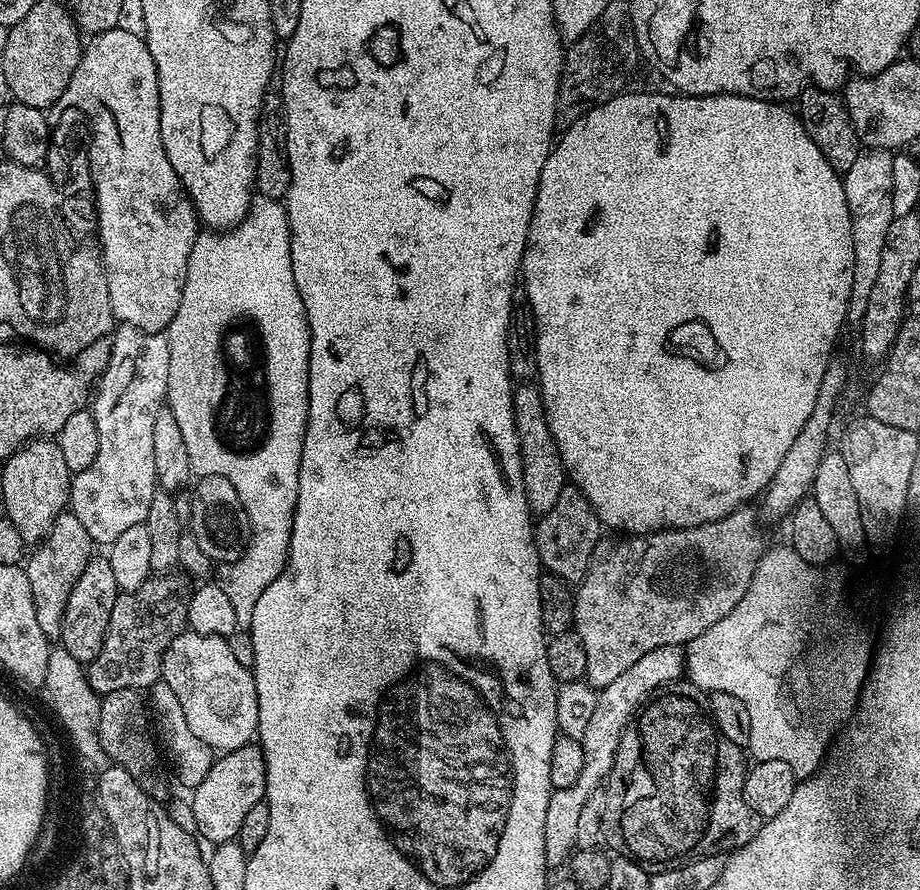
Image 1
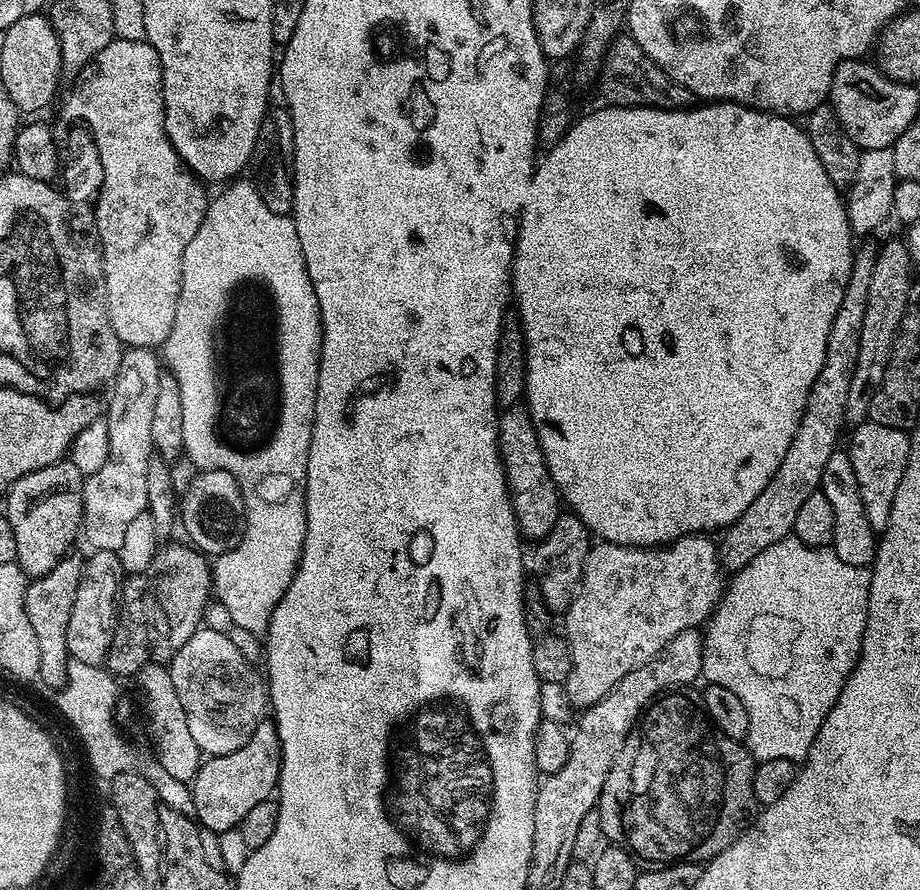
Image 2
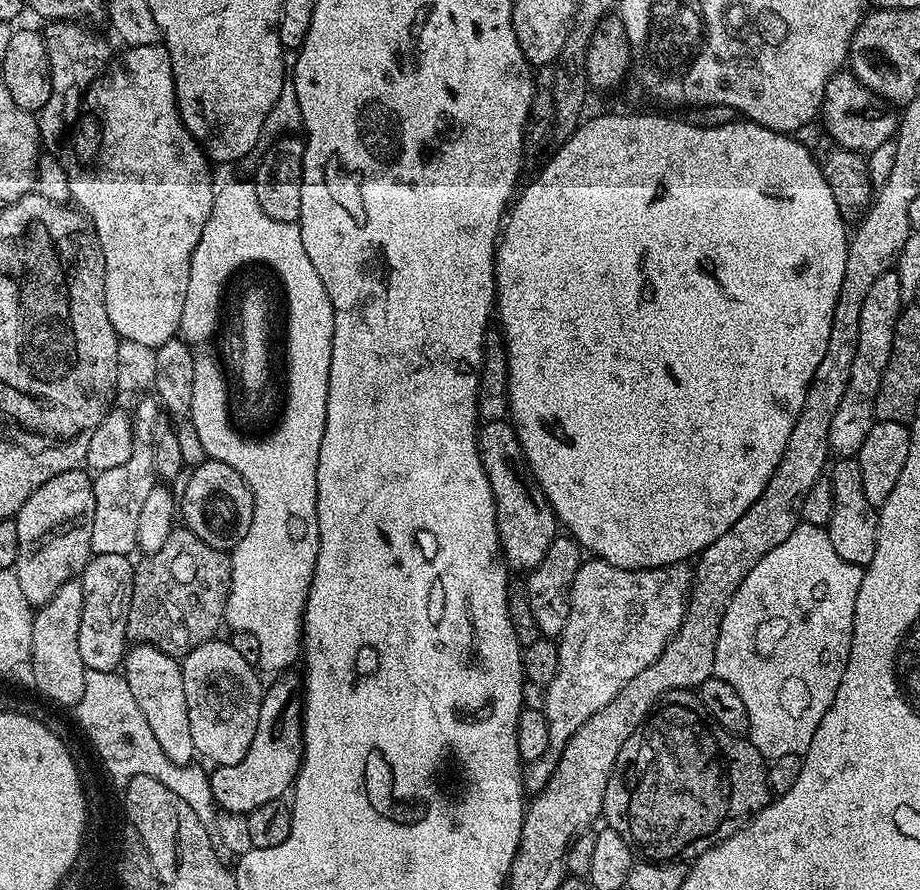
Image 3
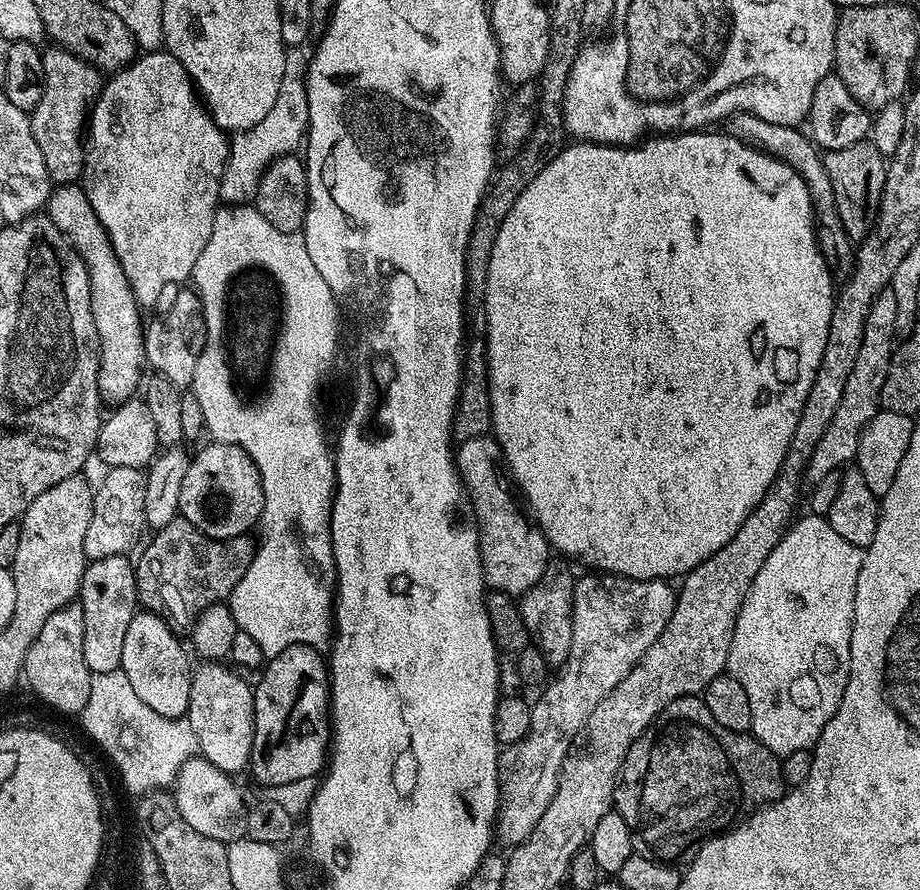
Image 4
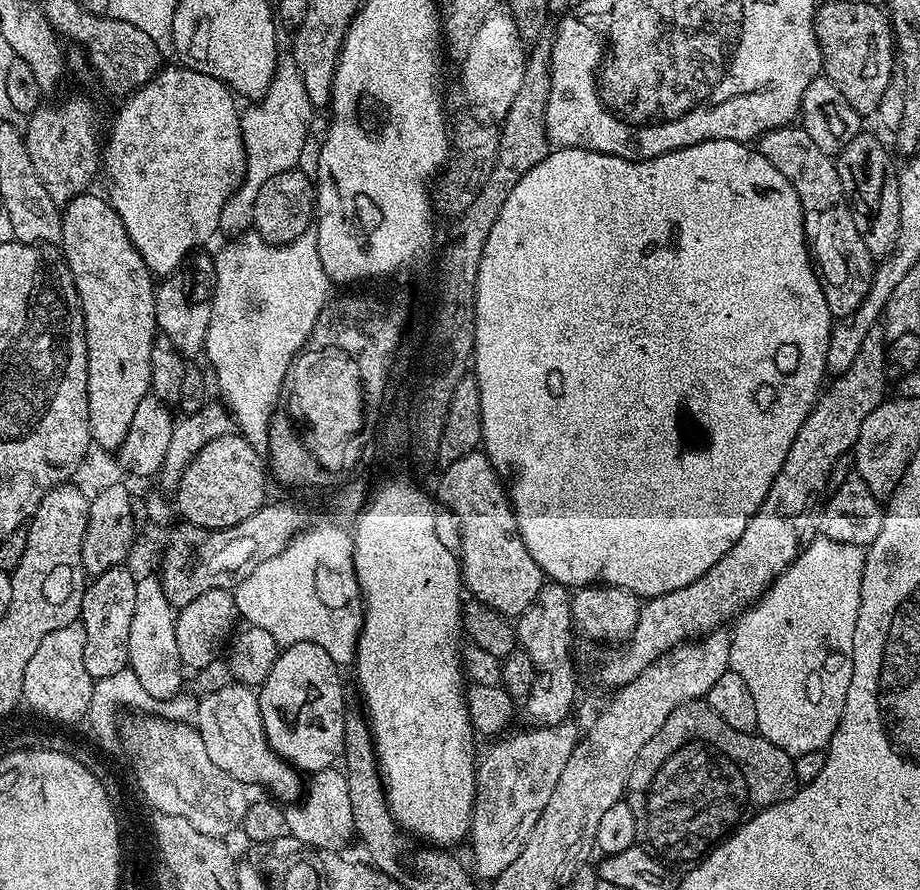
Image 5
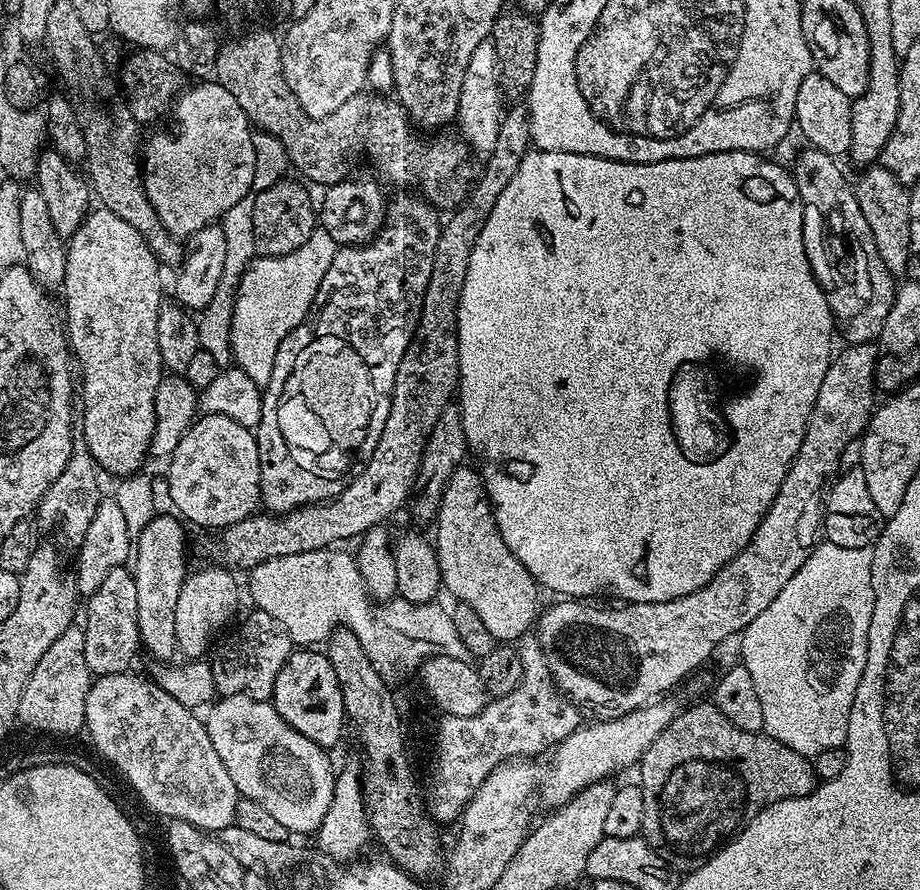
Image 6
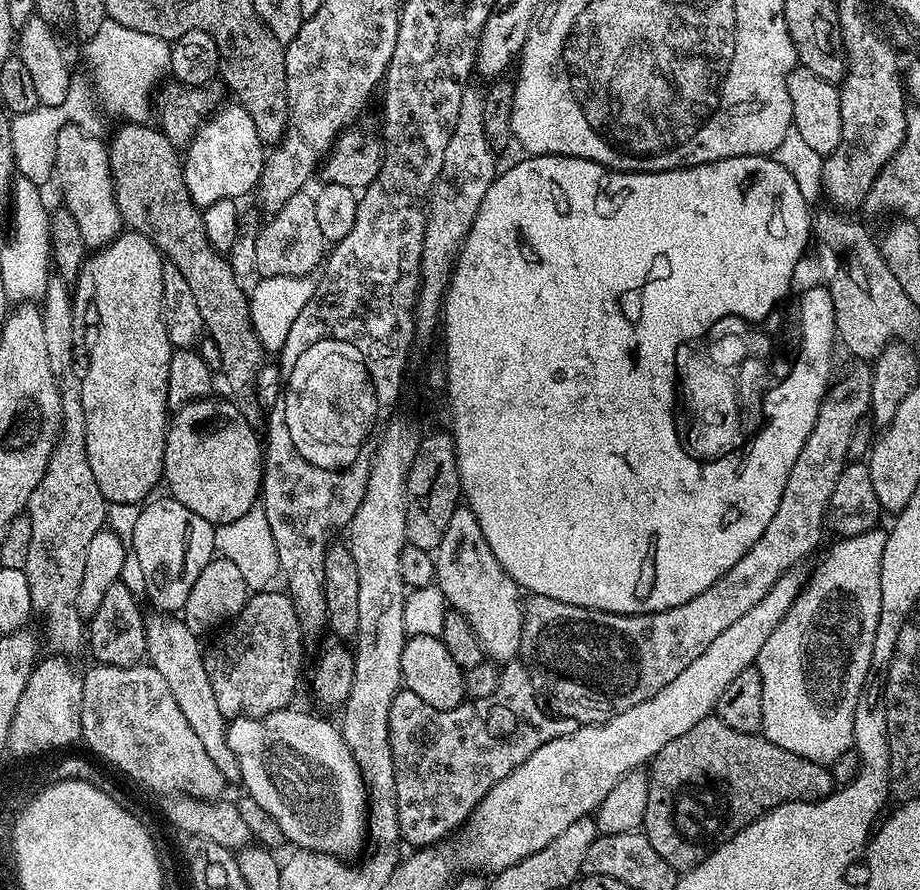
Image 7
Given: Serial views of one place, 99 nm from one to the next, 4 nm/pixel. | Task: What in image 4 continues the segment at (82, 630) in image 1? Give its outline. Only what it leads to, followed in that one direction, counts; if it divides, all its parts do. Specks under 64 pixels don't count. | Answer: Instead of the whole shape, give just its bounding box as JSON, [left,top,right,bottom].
[78,555,138,674]

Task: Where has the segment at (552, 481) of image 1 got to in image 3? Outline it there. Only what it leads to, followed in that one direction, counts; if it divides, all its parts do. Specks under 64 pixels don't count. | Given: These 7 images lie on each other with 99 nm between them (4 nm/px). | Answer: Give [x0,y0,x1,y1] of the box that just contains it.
[478,419,558,574]

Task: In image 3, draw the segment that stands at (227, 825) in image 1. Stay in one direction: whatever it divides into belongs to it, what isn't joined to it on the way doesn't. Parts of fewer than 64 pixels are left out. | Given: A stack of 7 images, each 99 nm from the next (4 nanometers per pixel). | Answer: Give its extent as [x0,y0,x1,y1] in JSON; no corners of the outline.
[211,674,304,814]

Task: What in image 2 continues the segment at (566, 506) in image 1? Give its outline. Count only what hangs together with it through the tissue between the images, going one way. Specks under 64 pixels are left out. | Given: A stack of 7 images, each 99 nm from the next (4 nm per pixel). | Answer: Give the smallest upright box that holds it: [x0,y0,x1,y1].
[530,514,590,614]

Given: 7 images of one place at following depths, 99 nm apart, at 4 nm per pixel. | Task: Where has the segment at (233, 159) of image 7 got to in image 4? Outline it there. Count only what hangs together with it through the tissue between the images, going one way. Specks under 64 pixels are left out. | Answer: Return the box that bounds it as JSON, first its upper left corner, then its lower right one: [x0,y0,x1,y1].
[82,50,229,306]

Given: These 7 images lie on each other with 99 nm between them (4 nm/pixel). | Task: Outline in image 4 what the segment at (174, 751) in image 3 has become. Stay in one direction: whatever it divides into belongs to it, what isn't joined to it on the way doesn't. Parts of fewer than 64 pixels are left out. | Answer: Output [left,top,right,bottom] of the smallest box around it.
[120,610,194,720]

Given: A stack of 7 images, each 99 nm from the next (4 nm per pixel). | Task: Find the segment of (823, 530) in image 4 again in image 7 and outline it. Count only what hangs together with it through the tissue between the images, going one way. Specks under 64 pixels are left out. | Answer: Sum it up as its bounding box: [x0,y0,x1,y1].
[754,526,888,766]

